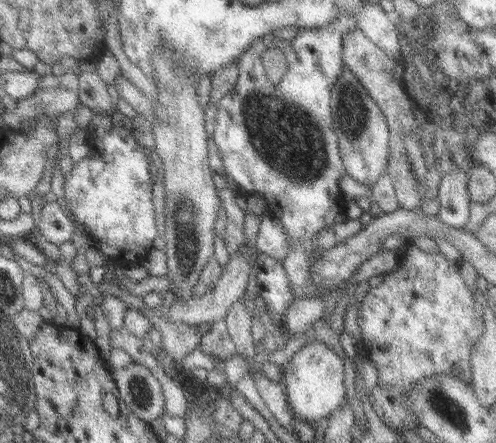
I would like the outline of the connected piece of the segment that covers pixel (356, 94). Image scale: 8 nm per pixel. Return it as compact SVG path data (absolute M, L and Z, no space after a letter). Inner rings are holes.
M342 64L340 76L333 82L330 93L333 131L337 137L339 156L345 174L361 185L372 186L377 178L386 171L388 163L387 122L380 109L373 103L360 81Z

